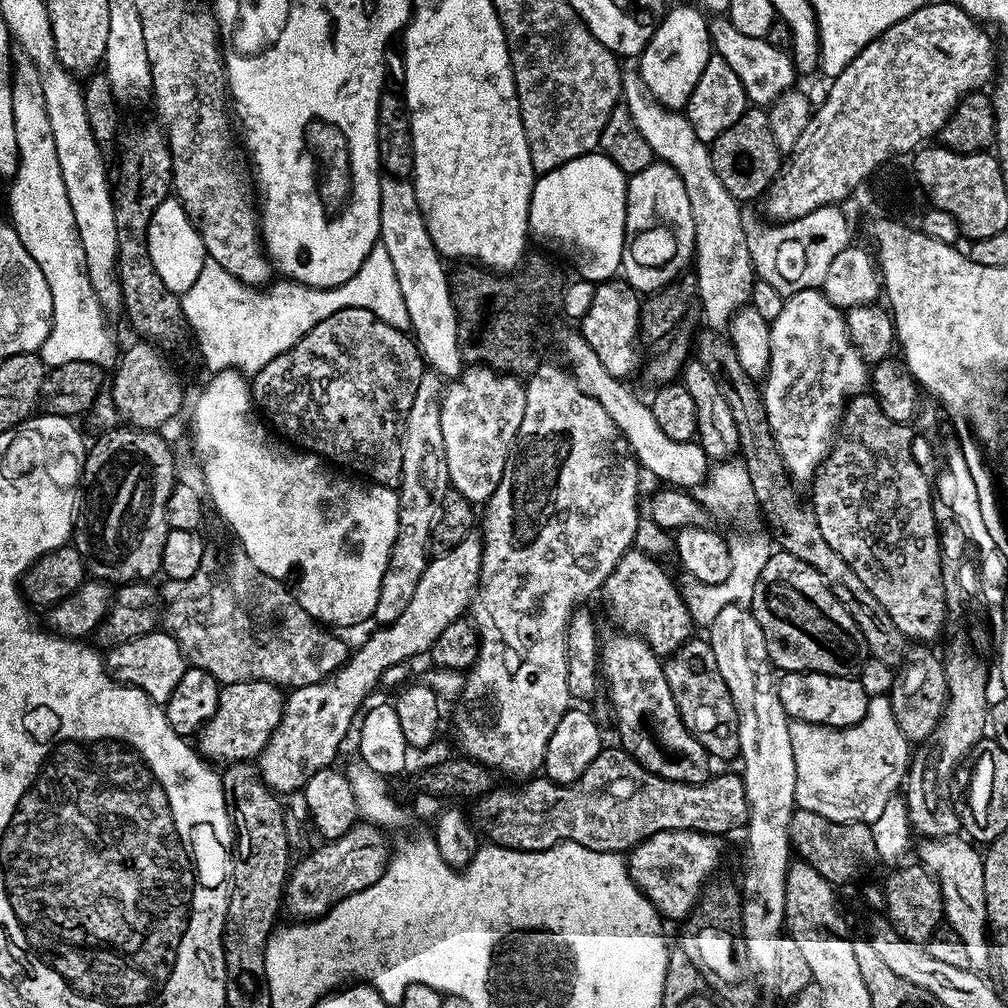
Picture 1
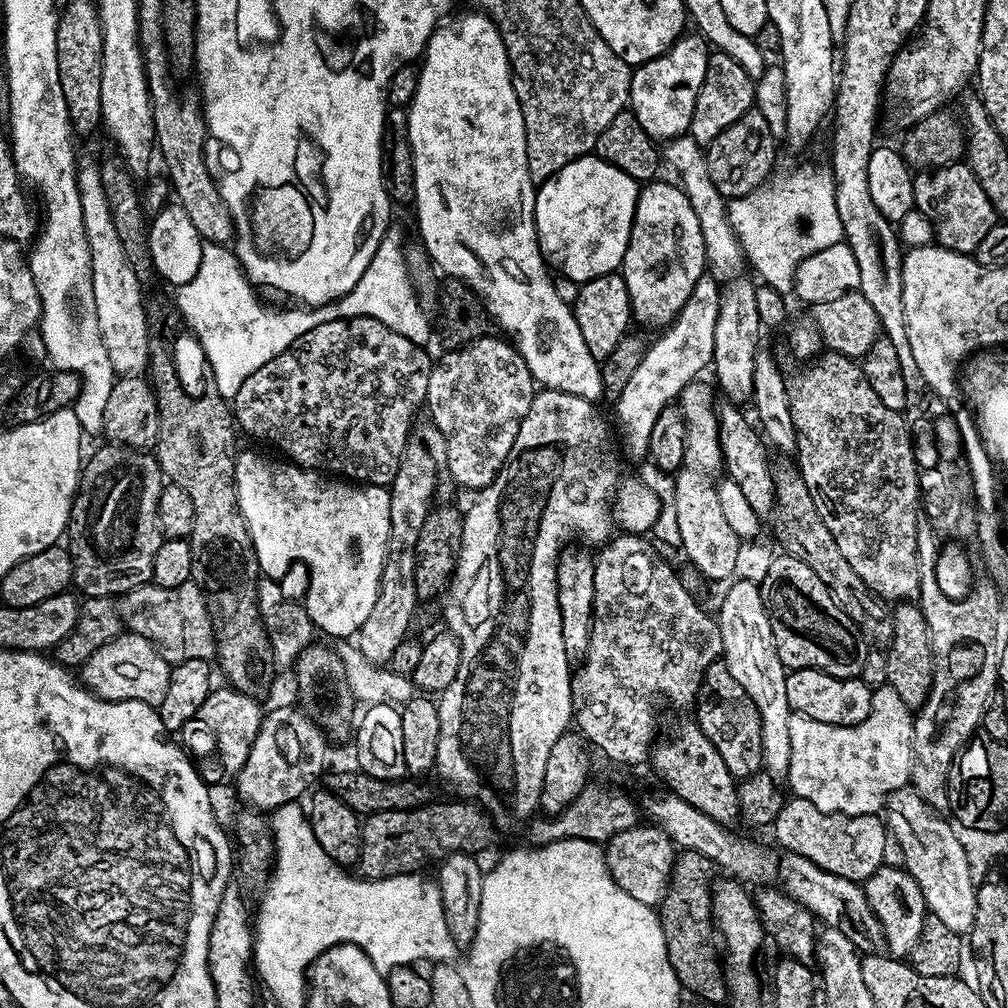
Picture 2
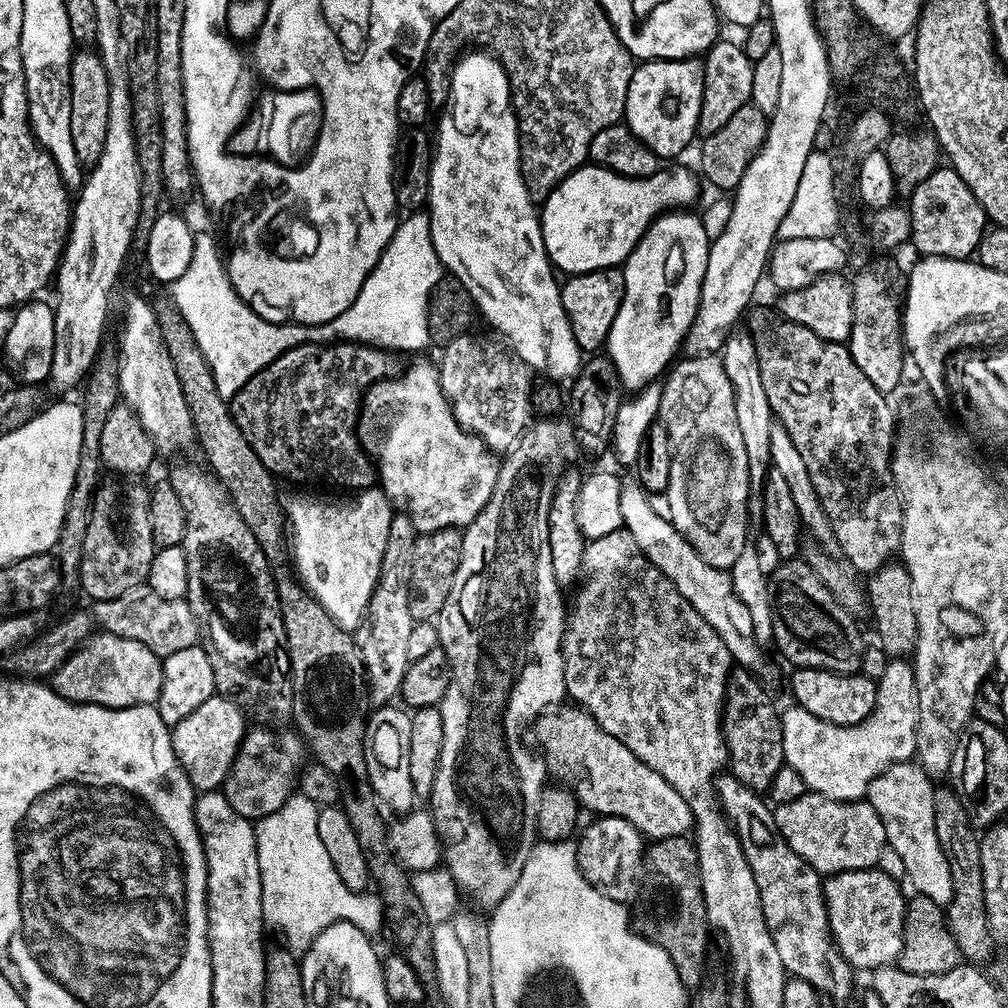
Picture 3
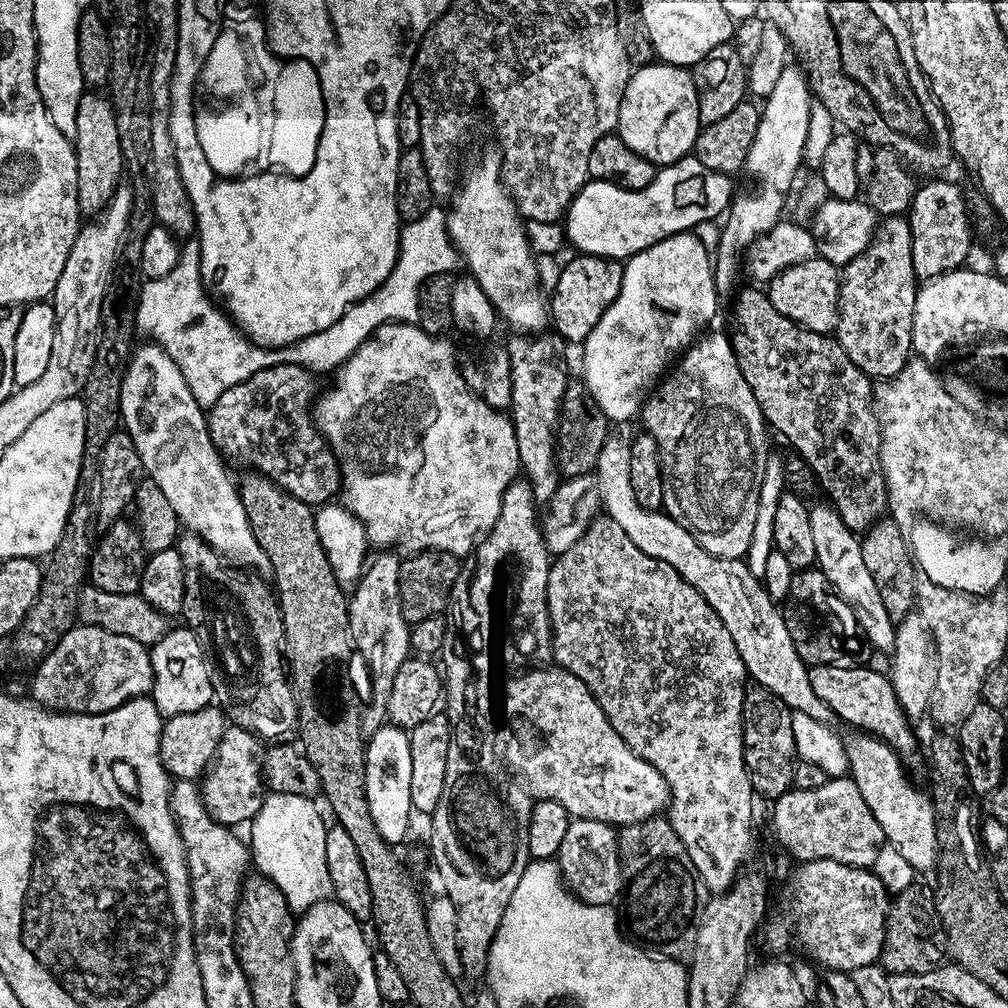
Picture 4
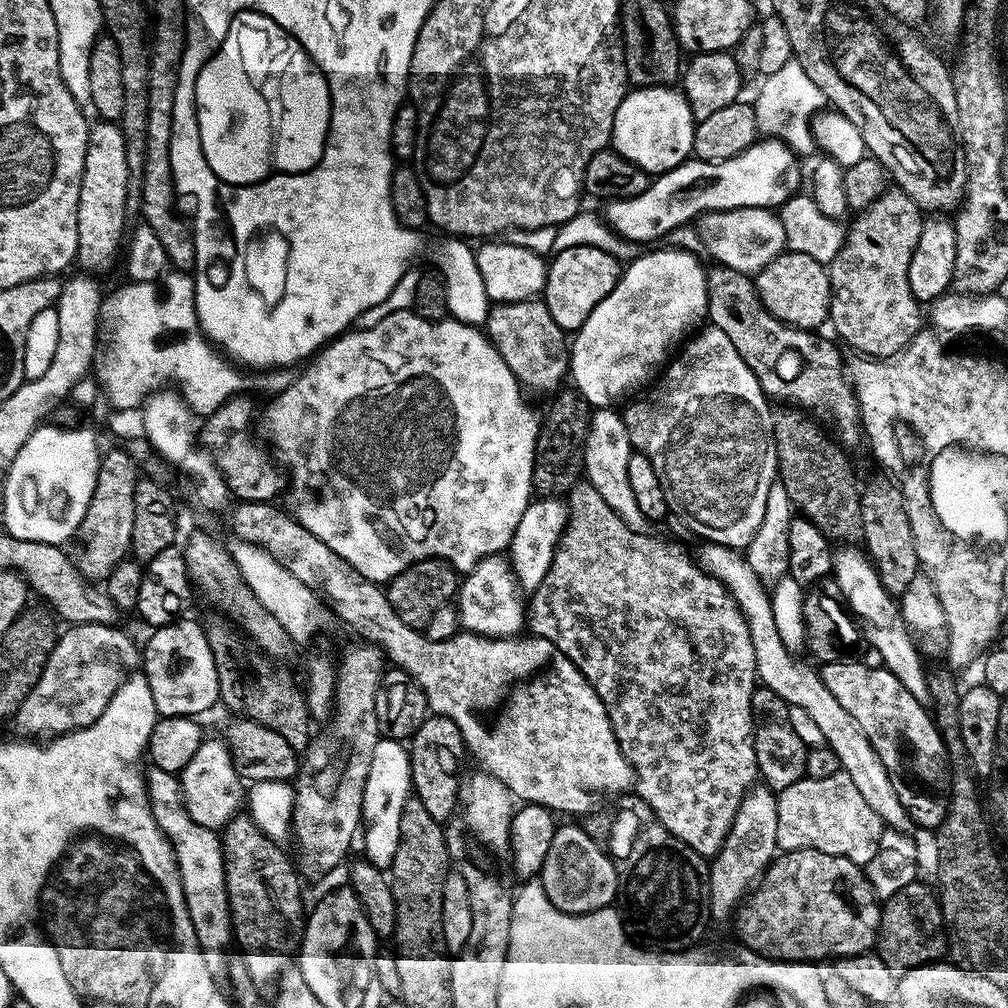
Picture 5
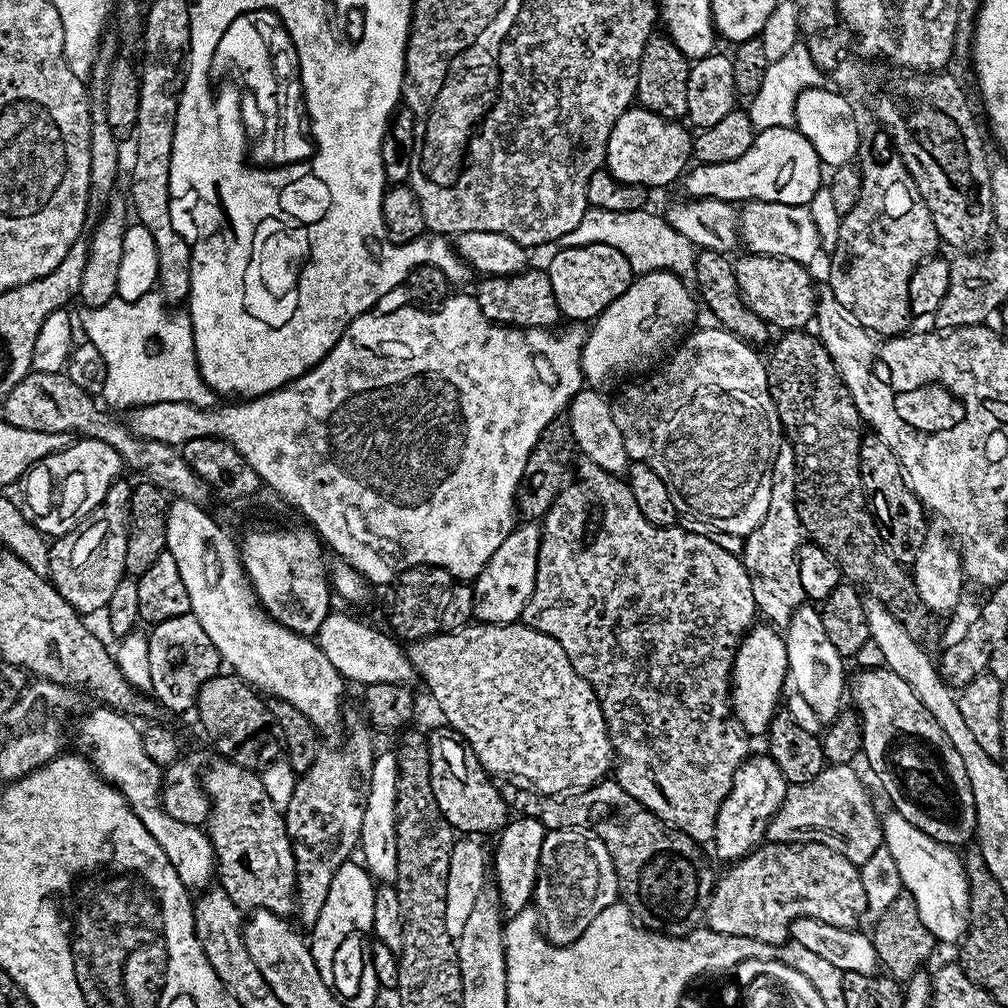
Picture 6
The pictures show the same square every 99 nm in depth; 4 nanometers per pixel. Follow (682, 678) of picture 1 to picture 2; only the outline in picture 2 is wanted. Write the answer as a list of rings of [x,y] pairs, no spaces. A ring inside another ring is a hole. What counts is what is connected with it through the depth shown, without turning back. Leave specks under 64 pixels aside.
[[[723,659],[716,660],[704,671],[704,681],[700,683],[700,693],[694,705],[695,712],[695,723],[699,724],[702,734],[710,738],[714,750],[722,754],[722,762],[726,762],[726,770],[730,770],[732,776],[751,777],[764,768],[758,706],[754,706],[750,694],[746,694],[746,690],[742,690],[742,685],[734,679],[734,674],[730,674]]]

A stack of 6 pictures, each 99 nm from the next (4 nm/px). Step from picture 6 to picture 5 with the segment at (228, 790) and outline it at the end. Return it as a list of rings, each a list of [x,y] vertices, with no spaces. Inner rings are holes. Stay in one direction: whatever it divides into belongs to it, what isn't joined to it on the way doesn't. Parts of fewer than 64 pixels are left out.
[[[251,815],[235,816],[222,830],[222,843],[224,846],[226,890],[232,911],[235,943],[237,945],[240,943],[246,951],[252,952],[249,956],[246,956],[244,965],[257,988],[267,990],[270,987],[269,989],[271,989],[279,981],[280,975],[289,967],[290,961],[288,961],[288,956],[284,952],[290,951],[291,948],[293,951],[299,945],[304,933],[306,908],[304,910],[304,900],[300,897],[301,877],[298,875],[293,861],[291,864],[284,857],[284,852],[280,849],[283,847],[277,841],[269,838],[253,822]]]

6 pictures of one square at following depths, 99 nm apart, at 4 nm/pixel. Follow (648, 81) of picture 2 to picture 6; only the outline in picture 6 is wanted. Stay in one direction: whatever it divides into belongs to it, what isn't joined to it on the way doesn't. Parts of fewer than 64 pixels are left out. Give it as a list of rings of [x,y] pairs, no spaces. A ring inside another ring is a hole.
[[[632,106],[619,116],[614,124],[610,138],[607,140],[607,150],[605,167],[612,176],[618,178],[619,181],[627,184],[642,185],[647,188],[654,189],[660,186],[666,186],[677,180],[683,175],[687,169],[691,159],[692,143],[691,133],[686,132],[674,120],[668,120],[646,108]]]

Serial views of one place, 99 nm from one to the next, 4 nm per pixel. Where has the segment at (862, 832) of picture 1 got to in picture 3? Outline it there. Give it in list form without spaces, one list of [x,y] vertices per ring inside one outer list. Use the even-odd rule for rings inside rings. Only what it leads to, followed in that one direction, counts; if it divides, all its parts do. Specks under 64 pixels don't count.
[[[807,791],[804,796],[792,802],[786,802],[775,809],[778,830],[782,838],[814,870],[821,874],[835,874],[837,872],[861,872],[863,868],[874,868],[880,863],[880,855],[886,847],[888,839],[886,830],[882,826],[882,818],[864,800],[835,800],[826,798],[817,792]]]

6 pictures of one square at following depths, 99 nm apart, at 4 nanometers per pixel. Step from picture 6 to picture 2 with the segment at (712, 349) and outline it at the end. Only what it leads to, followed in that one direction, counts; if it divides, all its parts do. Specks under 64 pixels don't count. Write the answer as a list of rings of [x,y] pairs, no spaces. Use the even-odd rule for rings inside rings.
[[[700,378],[695,379],[681,390],[678,397],[678,407],[686,422],[686,454],[680,467],[674,473],[674,479],[676,479],[676,532],[680,535],[680,544],[684,547],[689,562],[706,579],[710,580],[709,582],[721,582],[727,581],[735,573],[735,563],[738,562],[742,541],[730,530],[730,525],[726,522],[725,515],[722,514],[721,503],[716,493],[718,477],[721,475],[724,462],[724,455],[720,449],[718,404],[717,401],[712,401],[713,385],[711,383],[709,383],[710,385],[703,384],[702,381],[703,379]]]

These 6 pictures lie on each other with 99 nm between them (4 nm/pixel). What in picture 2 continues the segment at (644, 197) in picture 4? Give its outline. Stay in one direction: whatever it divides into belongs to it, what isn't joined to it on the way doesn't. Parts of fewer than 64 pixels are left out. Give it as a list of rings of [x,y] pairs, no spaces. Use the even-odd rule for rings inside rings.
[[[595,154],[581,156],[579,160],[562,166],[552,177],[536,188],[536,241],[545,261],[566,280],[582,285],[588,280],[617,271],[626,254],[631,238],[632,220],[635,218],[636,200],[641,185],[630,174],[622,174],[618,166],[600,159]]]

